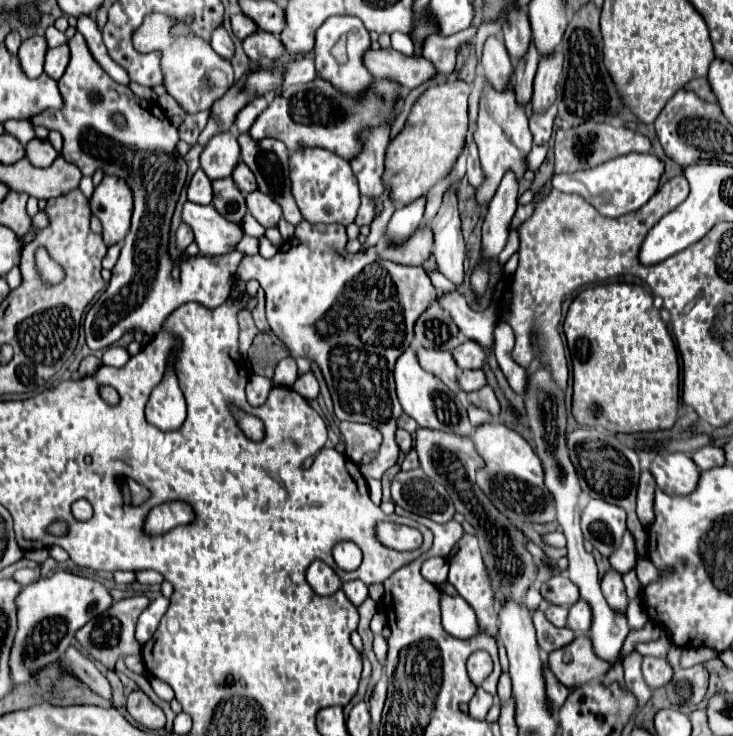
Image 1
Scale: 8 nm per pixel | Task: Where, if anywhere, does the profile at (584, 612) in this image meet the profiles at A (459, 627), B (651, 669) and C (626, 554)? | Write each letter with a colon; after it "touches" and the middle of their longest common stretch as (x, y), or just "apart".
A: apart
B: apart
C: apart

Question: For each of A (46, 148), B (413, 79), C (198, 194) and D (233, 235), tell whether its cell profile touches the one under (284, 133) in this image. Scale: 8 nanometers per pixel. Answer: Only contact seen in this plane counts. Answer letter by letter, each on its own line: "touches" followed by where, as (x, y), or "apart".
A: apart
B: touches (392, 79)
C: apart
D: apart

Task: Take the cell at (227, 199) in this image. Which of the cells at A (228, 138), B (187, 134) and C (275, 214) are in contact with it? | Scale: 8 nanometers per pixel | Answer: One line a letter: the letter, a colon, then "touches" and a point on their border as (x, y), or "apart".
A: touches (222, 178)
B: apart
C: touches (245, 203)

